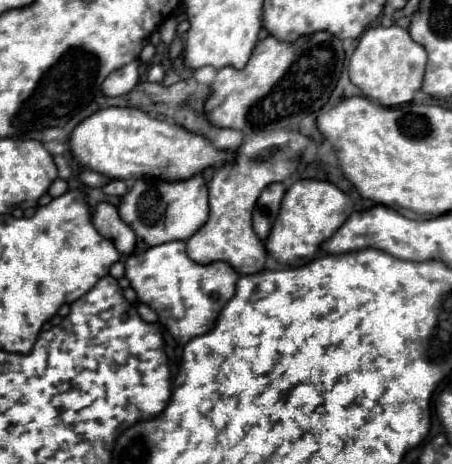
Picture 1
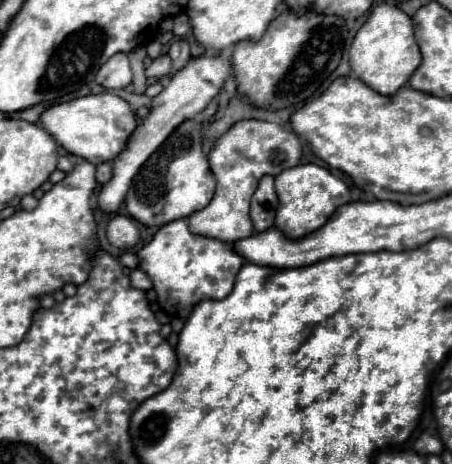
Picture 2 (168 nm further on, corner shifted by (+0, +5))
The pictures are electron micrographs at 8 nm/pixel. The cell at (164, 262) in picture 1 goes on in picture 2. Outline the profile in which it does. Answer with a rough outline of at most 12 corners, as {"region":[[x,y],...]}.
{"region":[[180,218],[138,252],[160,306],[188,318],[244,258]]}

